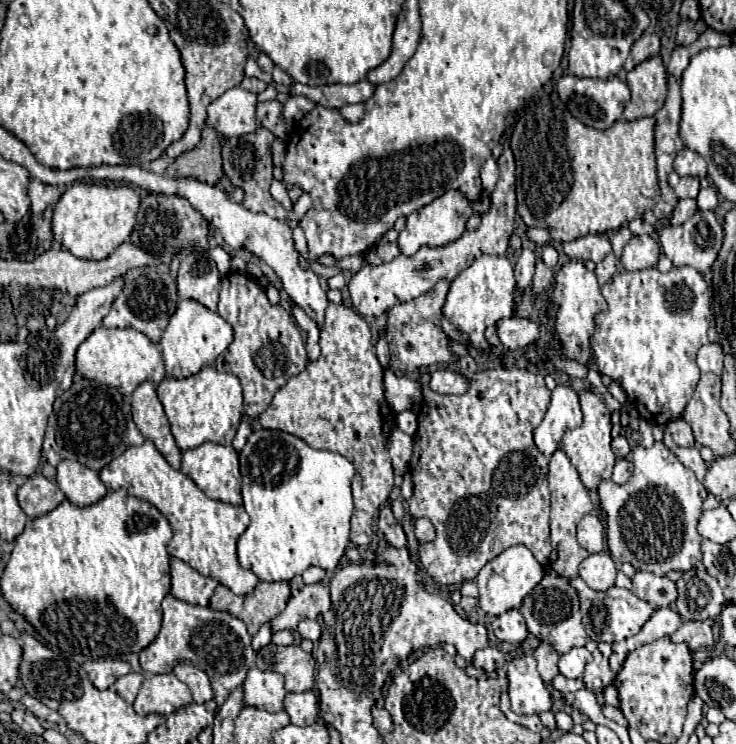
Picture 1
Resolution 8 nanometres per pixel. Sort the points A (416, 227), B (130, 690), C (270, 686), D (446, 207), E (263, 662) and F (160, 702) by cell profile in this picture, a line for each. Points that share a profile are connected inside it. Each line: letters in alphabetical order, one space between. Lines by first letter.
A D
B
C
E
F

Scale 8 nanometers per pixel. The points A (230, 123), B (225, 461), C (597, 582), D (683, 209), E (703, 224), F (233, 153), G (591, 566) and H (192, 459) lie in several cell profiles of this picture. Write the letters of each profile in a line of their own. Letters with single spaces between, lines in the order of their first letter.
A
B H
C G
D
E
F

